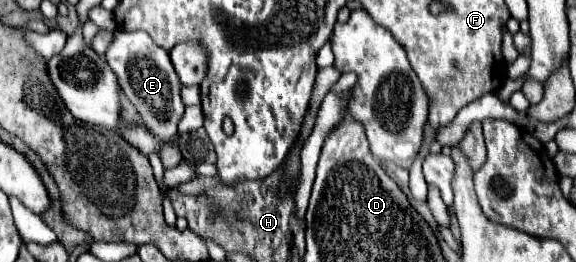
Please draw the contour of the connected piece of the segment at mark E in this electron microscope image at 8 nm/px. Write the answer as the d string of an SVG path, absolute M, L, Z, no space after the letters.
M115 31L113 43L105 55L109 67L117 73L119 87L135 105L141 115L145 127L161 141L171 141L177 135L177 125L185 113L185 105L181 99L181 81L171 65L169 53L161 49L145 31Z

